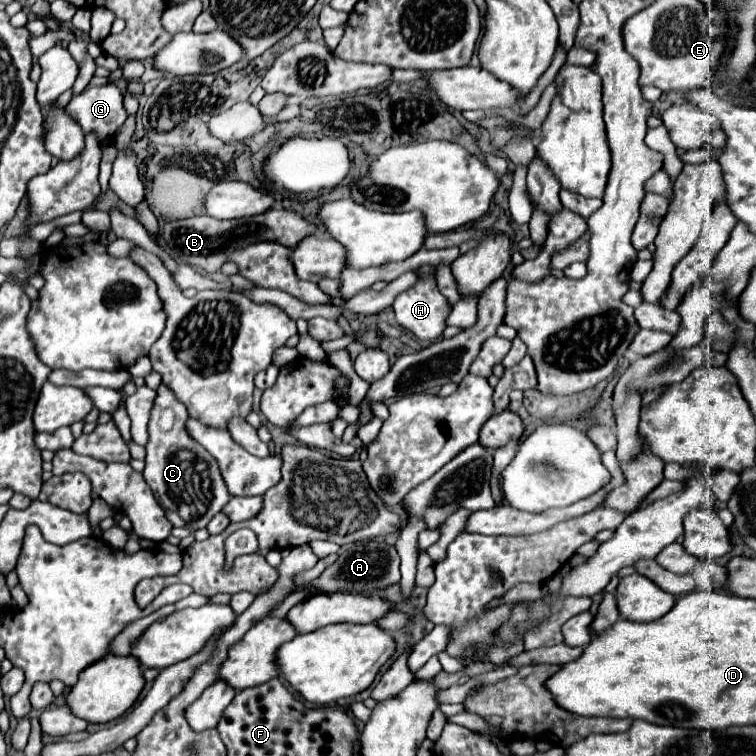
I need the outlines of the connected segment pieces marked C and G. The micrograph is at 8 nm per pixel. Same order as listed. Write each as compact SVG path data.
M160 385L156 393L158 397L154 401L148 425L150 439L146 445L144 479L174 527L202 529L220 509L224 509L230 493L220 475L218 461L200 443L188 437L186 407L172 395L166 385Z
M116 85L86 87L86 91L72 97L66 109L86 133L96 131L100 141L104 141L114 137L128 115L122 99L124 95Z

